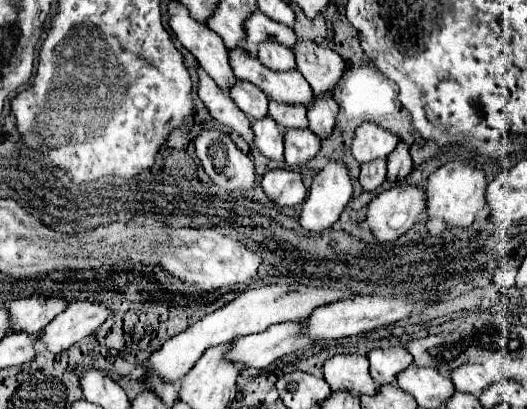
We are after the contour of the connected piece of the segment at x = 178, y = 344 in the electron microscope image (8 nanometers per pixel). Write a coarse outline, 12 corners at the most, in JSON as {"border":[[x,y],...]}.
{"border":[[246,288],[166,340],[142,380],[178,382],[210,346],[298,320],[348,288]]}

